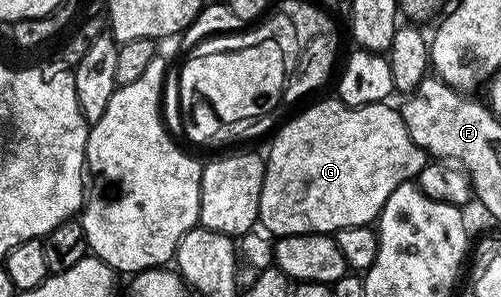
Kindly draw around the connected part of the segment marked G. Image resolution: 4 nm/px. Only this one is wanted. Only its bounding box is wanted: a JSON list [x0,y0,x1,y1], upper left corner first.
[258,98,430,237]

